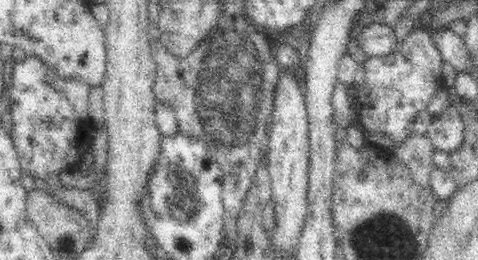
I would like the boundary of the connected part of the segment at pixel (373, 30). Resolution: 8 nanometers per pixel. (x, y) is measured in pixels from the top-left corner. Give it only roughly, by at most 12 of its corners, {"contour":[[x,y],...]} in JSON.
{"contour":[[390,24],[353,33],[365,60],[385,57],[393,46]]}

